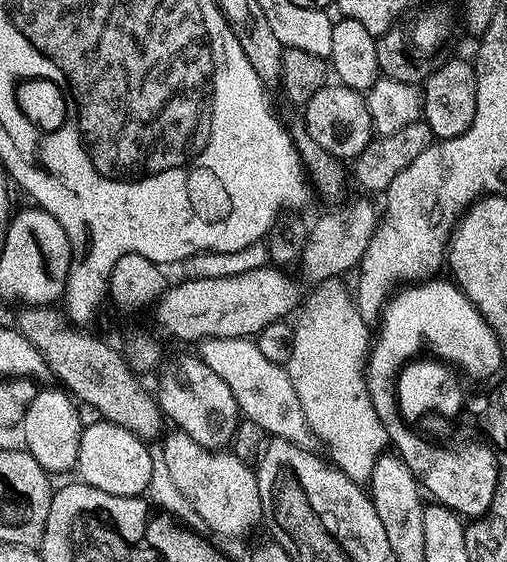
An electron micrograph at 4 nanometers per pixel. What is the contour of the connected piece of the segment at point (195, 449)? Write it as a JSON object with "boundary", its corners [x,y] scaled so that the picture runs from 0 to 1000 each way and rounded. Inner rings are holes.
{"boundary":[[[353,763],[333,765],[321,781],[320,794],[327,829],[335,833],[335,851],[373,888],[375,899],[383,899],[391,920],[406,927],[416,950],[473,952],[503,927],[507,931],[515,922],[509,856],[505,838],[489,833],[495,829],[483,819],[460,810],[450,799],[391,792],[383,778]]]}

